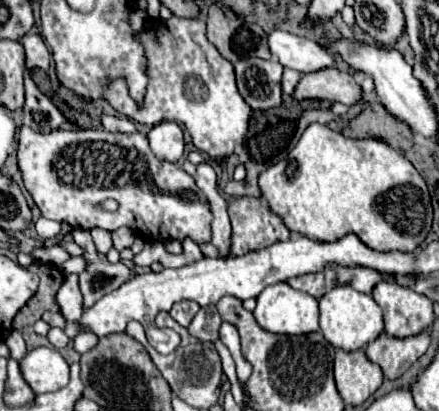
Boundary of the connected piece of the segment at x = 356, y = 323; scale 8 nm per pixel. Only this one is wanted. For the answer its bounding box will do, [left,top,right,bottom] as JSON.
[319,286,383,352]

